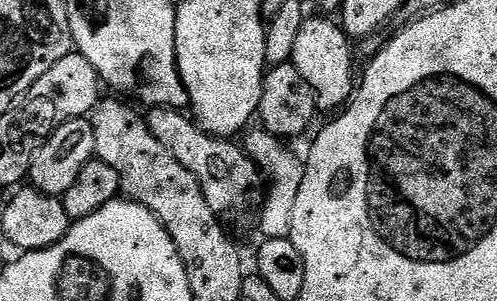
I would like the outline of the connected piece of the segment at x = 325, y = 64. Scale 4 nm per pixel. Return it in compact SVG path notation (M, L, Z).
M304 19L303 25L297 30L297 38L293 42L293 54L291 55L290 63L294 64L297 74L301 74L301 78L305 78L305 82L310 86L315 95L316 109L335 108L334 110L339 110L350 101L353 95L353 80L351 84L352 41L336 21L335 24L331 21L334 19L323 19L327 20Z

